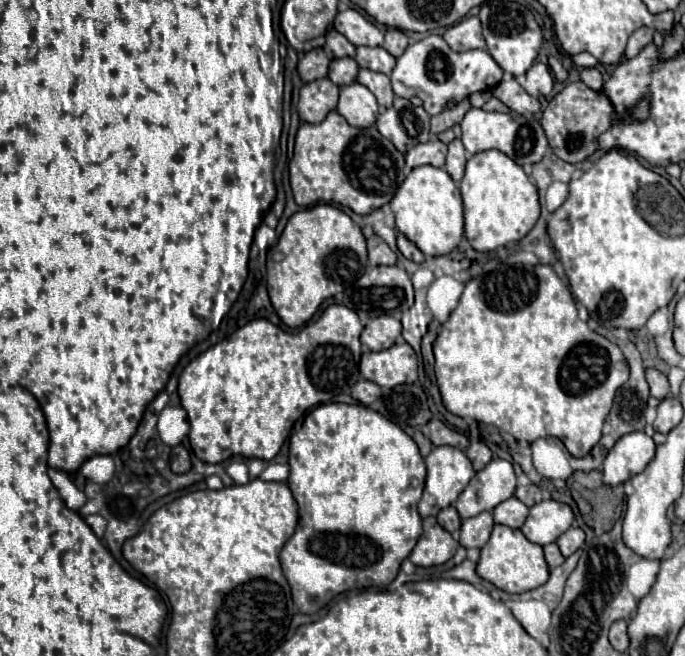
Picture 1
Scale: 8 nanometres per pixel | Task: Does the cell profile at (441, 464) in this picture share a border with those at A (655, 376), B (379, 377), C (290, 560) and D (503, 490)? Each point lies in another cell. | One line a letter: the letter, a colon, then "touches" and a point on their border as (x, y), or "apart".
A: apart
B: apart
C: touches (422, 490)
D: touches (465, 487)

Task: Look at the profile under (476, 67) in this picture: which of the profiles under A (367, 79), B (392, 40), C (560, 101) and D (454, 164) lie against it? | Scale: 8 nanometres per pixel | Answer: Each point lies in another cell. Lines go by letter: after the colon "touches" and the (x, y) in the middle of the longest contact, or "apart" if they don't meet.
A: touches (391, 87)
B: touches (404, 50)
C: apart
D: apart

